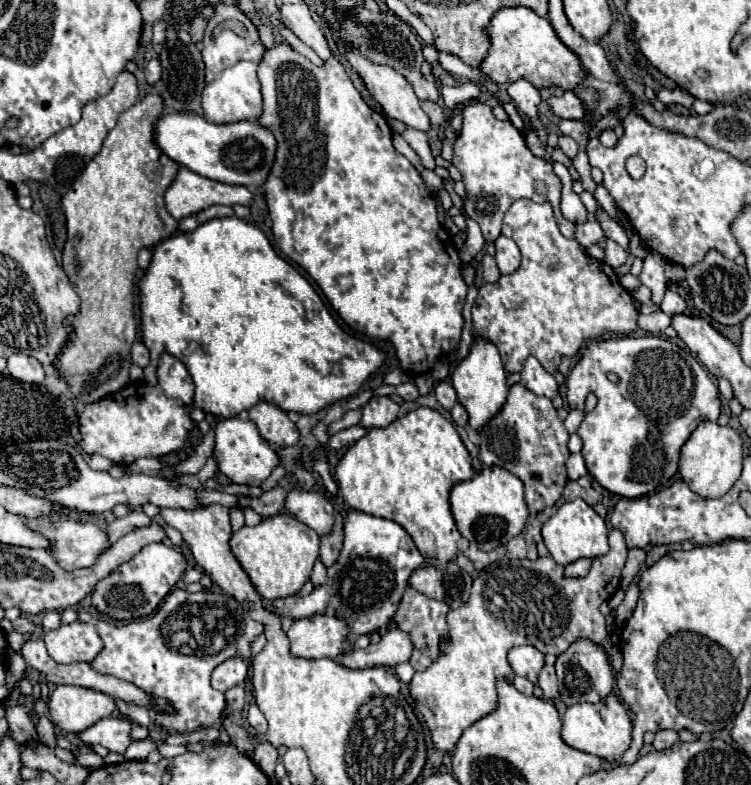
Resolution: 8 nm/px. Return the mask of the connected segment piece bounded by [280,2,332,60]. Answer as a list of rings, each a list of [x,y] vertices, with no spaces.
[[[282,4],[280,6],[280,20],[304,42],[308,44],[322,60],[330,58],[328,42],[320,30],[320,26],[314,22],[308,4]]]

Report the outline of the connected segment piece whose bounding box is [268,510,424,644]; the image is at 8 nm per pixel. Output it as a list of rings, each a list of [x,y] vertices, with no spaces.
[[[352,510],[344,520],[344,544],[340,556],[328,568],[326,582],[322,586],[314,586],[308,596],[294,594],[286,598],[276,598],[270,600],[268,606],[280,618],[292,620],[316,614],[336,616],[350,626],[346,642],[354,644],[356,638],[388,624],[402,600],[404,588],[408,586],[406,580],[422,564],[422,554],[400,524]]]

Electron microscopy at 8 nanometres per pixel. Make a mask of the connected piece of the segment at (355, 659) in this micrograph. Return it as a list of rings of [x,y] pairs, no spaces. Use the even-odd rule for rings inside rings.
[[[392,628],[382,636],[378,644],[370,644],[368,648],[360,648],[352,652],[342,650],[336,662],[350,670],[362,670],[362,668],[372,668],[372,666],[394,668],[402,662],[408,662],[410,654],[412,654],[412,644],[406,632]]]

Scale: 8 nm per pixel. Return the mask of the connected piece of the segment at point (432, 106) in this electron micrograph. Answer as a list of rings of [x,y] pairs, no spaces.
[[[422,102],[422,110],[428,114],[430,124],[442,124],[444,122],[444,112],[442,112],[440,104],[436,104],[436,102]]]

